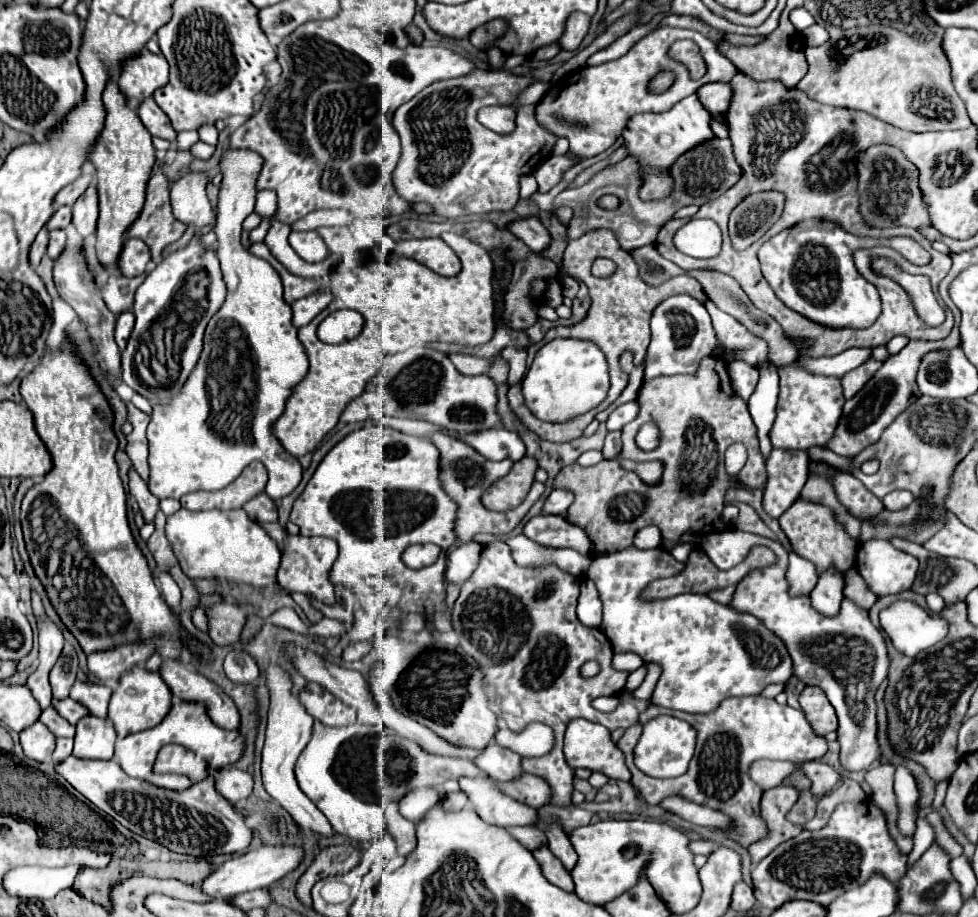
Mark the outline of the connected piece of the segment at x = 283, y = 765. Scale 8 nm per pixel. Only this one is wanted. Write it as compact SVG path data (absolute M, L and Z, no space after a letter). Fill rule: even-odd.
M276 664L266 666L266 688L270 694L270 710L268 710L266 742L264 742L264 750L262 750L264 788L276 802L280 802L292 814L292 818L302 828L310 828L318 834L332 836L334 832L332 832L330 822L326 820L326 816L318 808L314 808L314 802L310 802L306 798L306 794L300 790L296 776L294 776L296 760L298 760L300 752L306 748L306 744L310 742L314 718L306 712L306 708L302 708L302 702L298 700L298 696L292 694L292 686L294 686L294 682L284 668L280 668Z

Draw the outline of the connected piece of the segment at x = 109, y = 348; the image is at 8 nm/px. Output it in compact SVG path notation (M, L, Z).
M78 242L76 246L66 248L60 254L60 258L54 264L54 284L56 284L60 298L64 298L74 308L74 312L80 316L80 320L86 324L86 328L88 328L102 360L106 362L108 370L118 372L120 370L120 350L114 344L114 320L116 320L116 316L106 308L106 304L100 296L98 284L94 284L94 280L90 280L90 276L86 276L86 256L82 256L82 252L84 252L84 244Z

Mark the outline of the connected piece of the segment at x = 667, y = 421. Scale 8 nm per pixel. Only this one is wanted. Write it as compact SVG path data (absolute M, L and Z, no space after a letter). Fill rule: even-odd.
M706 356L694 376L660 376L650 382L646 380L638 394L638 402L638 418L622 428L623 447L620 458L646 462L645 458L650 454L648 456L662 460L664 474L658 484L644 484L638 474L622 470L620 462L616 459L603 459L590 467L583 467L574 462L562 468L554 480L554 488L566 488L576 494L576 500L568 508L566 518L572 524L582 526L590 534L590 540L598 554L618 552L622 548L632 546L634 534L648 524L660 528L664 540L680 540L680 536L688 530L694 530L702 536L710 532L724 532L724 494L734 484L734 476L726 474L724 468L724 452L734 442L744 443L748 452L748 462L736 476L738 482L744 488L754 490L762 488L768 478L766 460L760 452L757 428L746 408L746 402L738 398L730 386L724 360ZM718 370L722 370L722 374ZM644 422L656 422L662 430L662 442L650 452L640 450L635 442L636 432ZM700 426L712 427L712 434L708 438L708 456L696 468L684 466L694 464L688 460L690 450L684 450L687 446L686 428ZM642 496L648 502L642 502Z

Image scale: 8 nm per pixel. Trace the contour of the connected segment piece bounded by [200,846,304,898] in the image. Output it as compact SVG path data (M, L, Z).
M262 846L258 850L250 850L250 854L236 856L224 862L222 866L214 868L214 872L200 884L200 888L212 898L228 898L228 896L236 896L242 892L258 890L258 888L278 882L288 872L296 870L302 858L304 858L304 850L298 846Z

